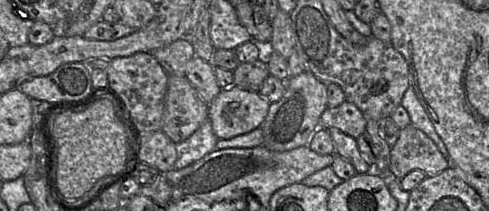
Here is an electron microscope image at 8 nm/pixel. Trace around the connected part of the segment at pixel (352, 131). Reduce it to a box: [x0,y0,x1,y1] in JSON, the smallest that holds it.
[320,101,366,139]

